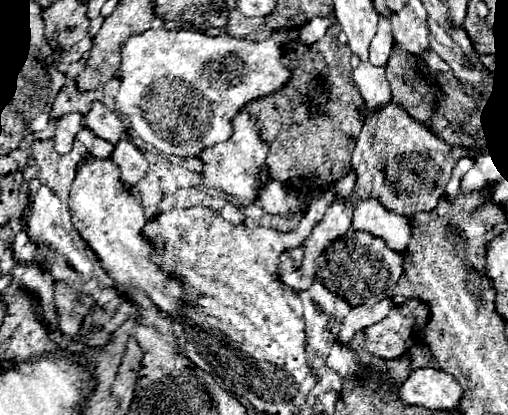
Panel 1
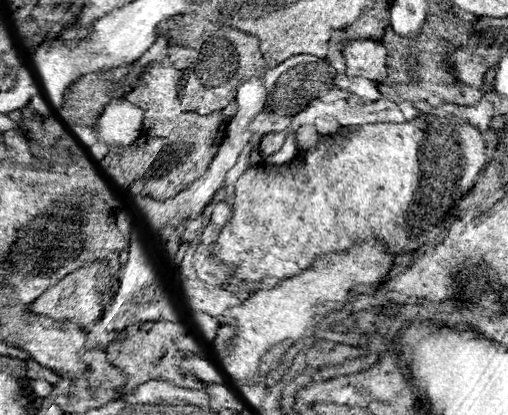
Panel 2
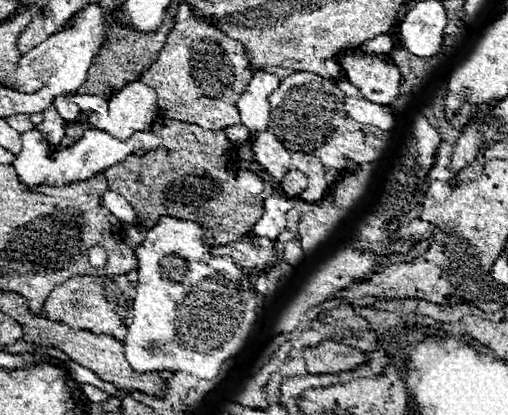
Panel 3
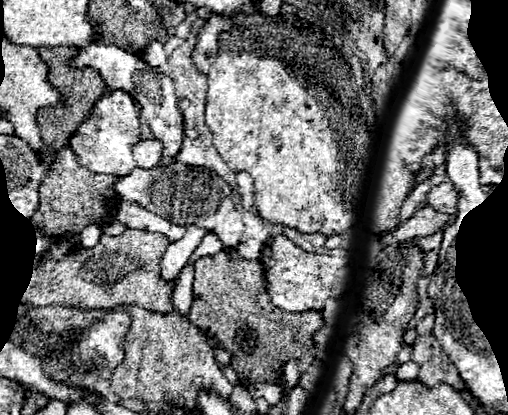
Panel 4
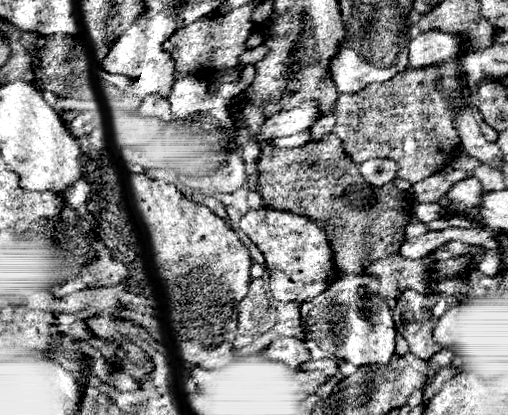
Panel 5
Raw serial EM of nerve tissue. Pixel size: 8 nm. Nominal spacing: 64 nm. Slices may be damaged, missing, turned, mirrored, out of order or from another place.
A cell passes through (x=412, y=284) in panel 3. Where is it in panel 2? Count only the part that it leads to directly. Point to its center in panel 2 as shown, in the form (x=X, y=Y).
(x=472, y=264)

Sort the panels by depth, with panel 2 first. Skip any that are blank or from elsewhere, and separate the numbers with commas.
2, 3, 1, 4, 5

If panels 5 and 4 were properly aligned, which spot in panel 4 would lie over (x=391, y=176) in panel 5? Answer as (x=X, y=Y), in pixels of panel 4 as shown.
(x=226, y=369)

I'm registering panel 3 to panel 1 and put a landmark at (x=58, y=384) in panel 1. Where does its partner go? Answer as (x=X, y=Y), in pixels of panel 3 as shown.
(x=445, y=371)

